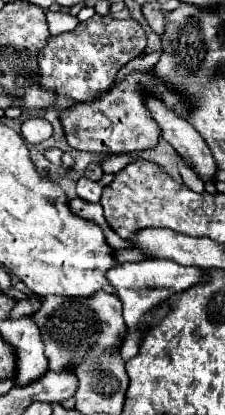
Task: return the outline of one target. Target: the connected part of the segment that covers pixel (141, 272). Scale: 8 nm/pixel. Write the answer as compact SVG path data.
M144 259L144 261L136 261L136 263L118 263L116 267L106 271L106 279L110 281L110 285L114 287L114 291L118 293L120 301L124 303L124 319L126 319L126 327L130 329L124 345L122 345L122 359L128 361L132 359L138 349L140 349L140 325L138 319L142 319L142 315L146 315L146 311L150 311L152 307L156 307L160 301L172 297L174 293L184 291L186 287L198 285L206 281L206 275L202 269L196 267L184 267L178 265L174 261L160 261L160 259Z

